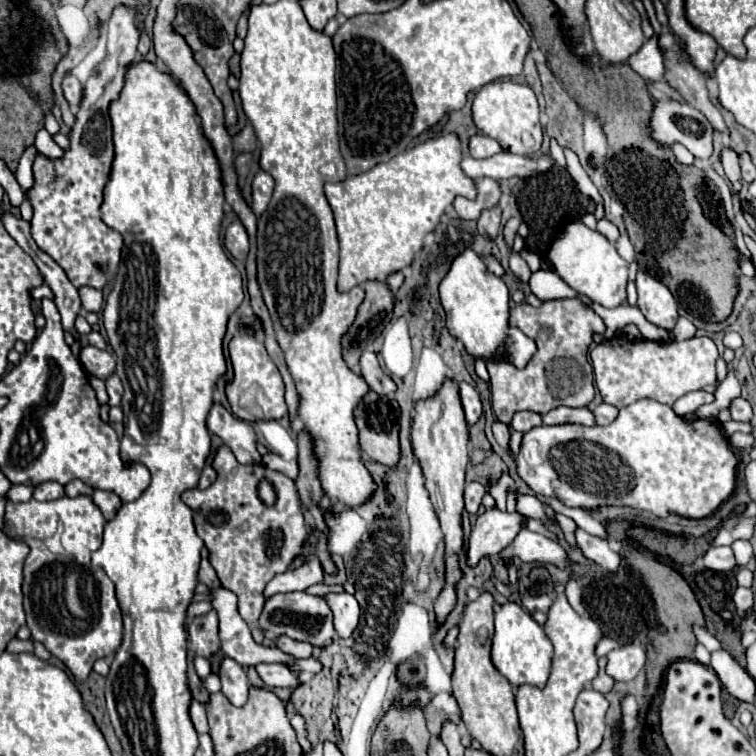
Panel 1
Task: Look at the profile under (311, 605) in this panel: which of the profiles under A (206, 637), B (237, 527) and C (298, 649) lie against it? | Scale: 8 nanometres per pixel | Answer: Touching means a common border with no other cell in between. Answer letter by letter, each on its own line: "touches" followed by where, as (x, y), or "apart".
A: apart
B: touches (261, 612)
C: touches (295, 640)

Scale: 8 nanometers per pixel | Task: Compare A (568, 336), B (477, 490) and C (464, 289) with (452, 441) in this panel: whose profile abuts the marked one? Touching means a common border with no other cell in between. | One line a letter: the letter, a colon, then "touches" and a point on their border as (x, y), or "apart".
A: apart
B: touches (463, 497)
C: apart

